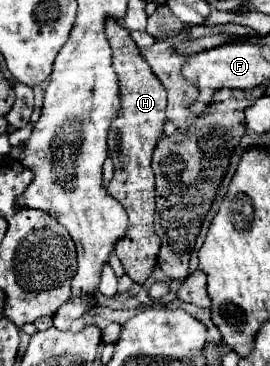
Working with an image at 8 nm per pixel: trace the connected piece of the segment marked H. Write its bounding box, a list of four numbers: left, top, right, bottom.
[106,19,166,285]

